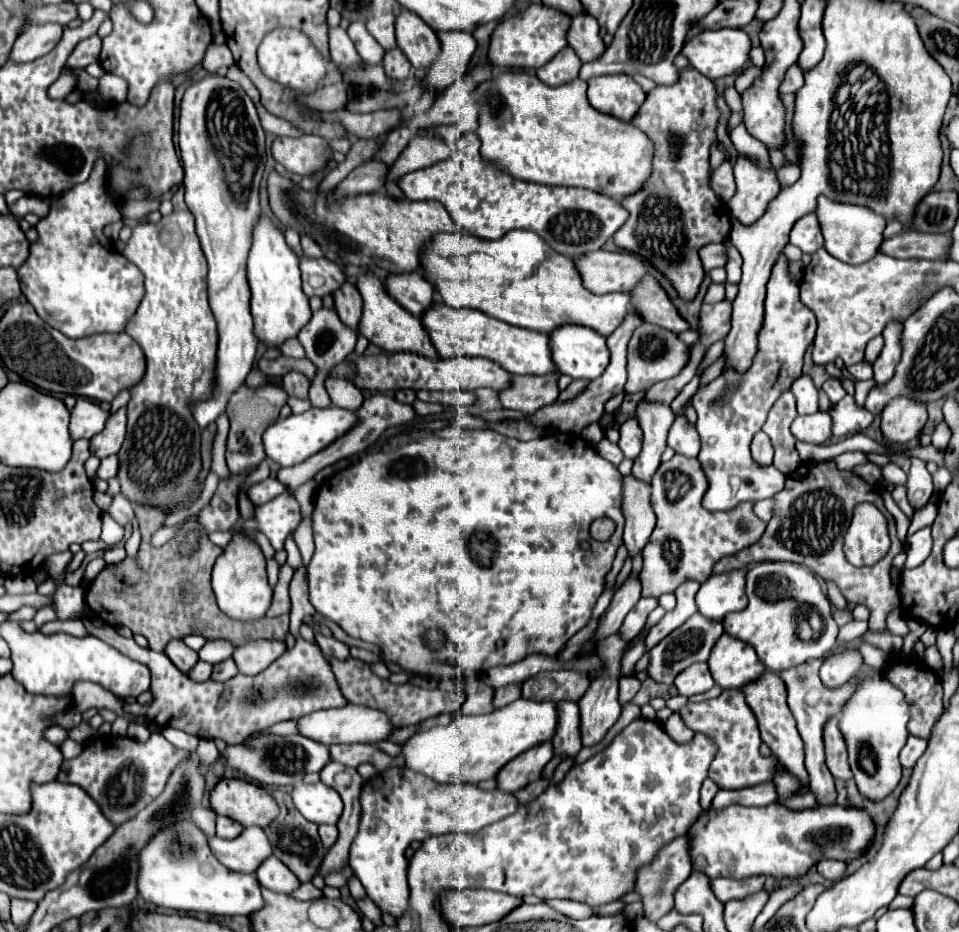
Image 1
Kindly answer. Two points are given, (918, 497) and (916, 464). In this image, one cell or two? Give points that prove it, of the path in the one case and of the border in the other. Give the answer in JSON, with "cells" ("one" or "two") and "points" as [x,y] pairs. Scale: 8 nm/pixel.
{"cells":"one","points":[[912,496]]}

